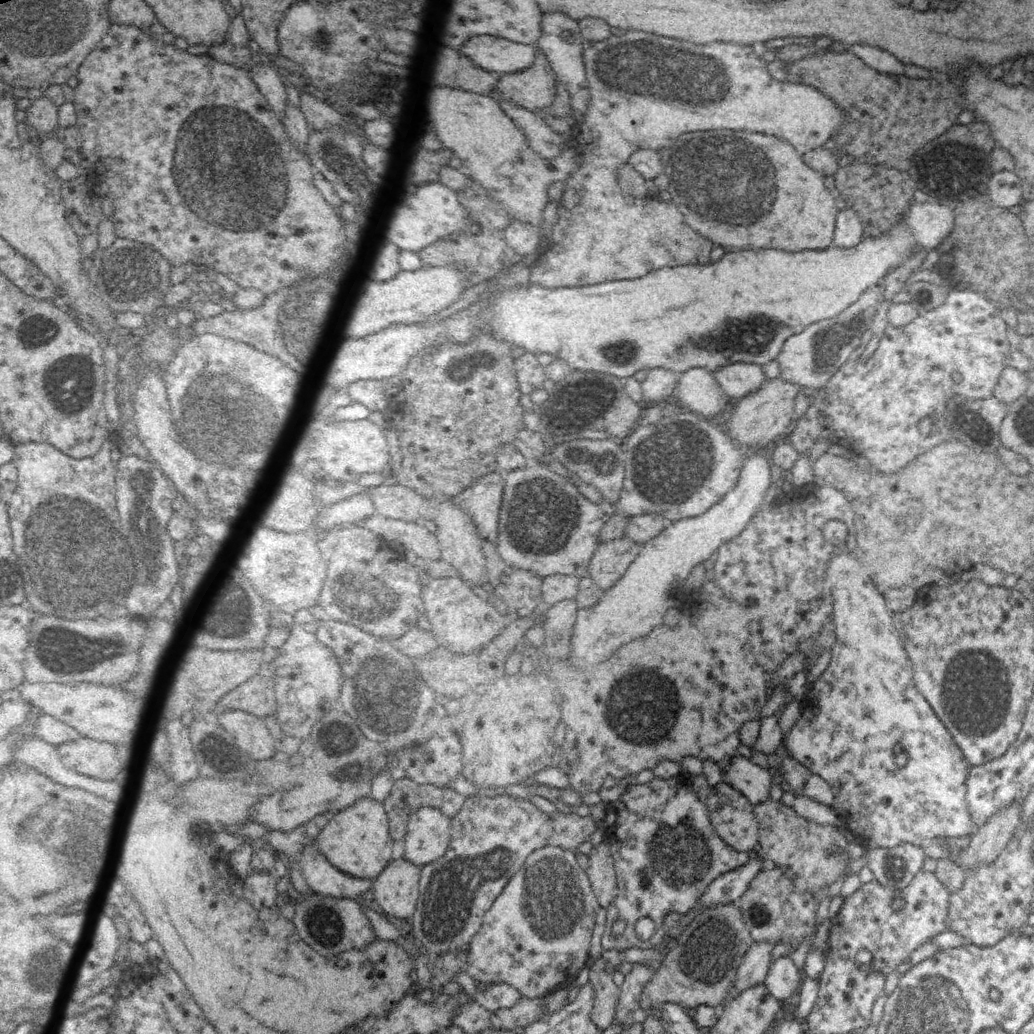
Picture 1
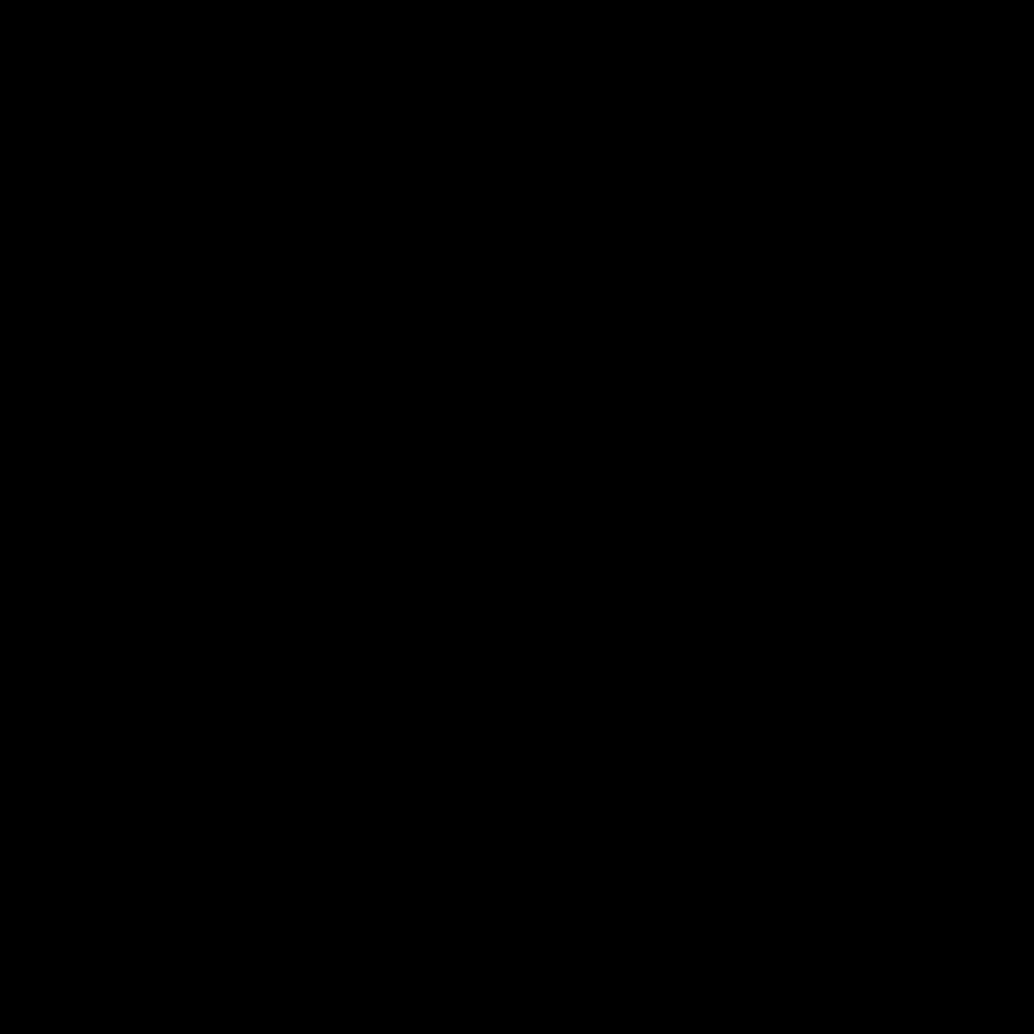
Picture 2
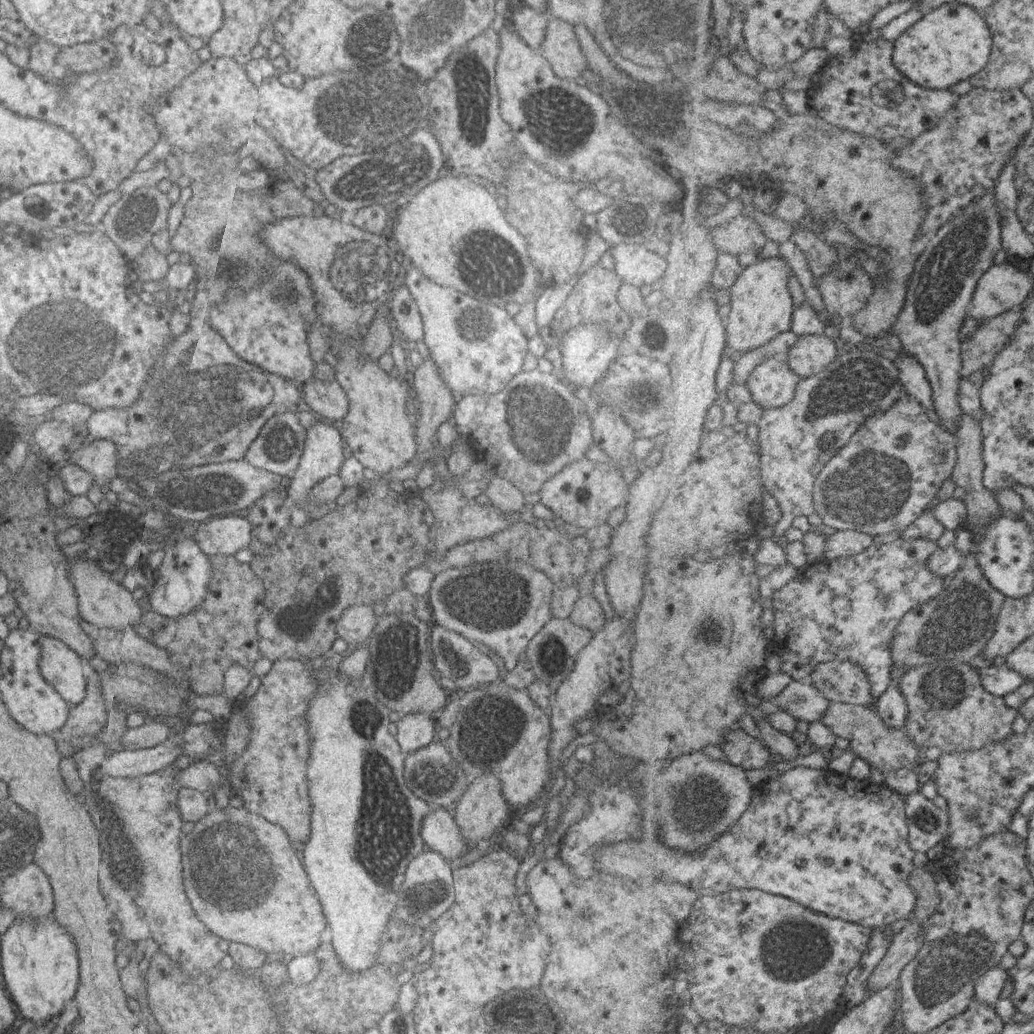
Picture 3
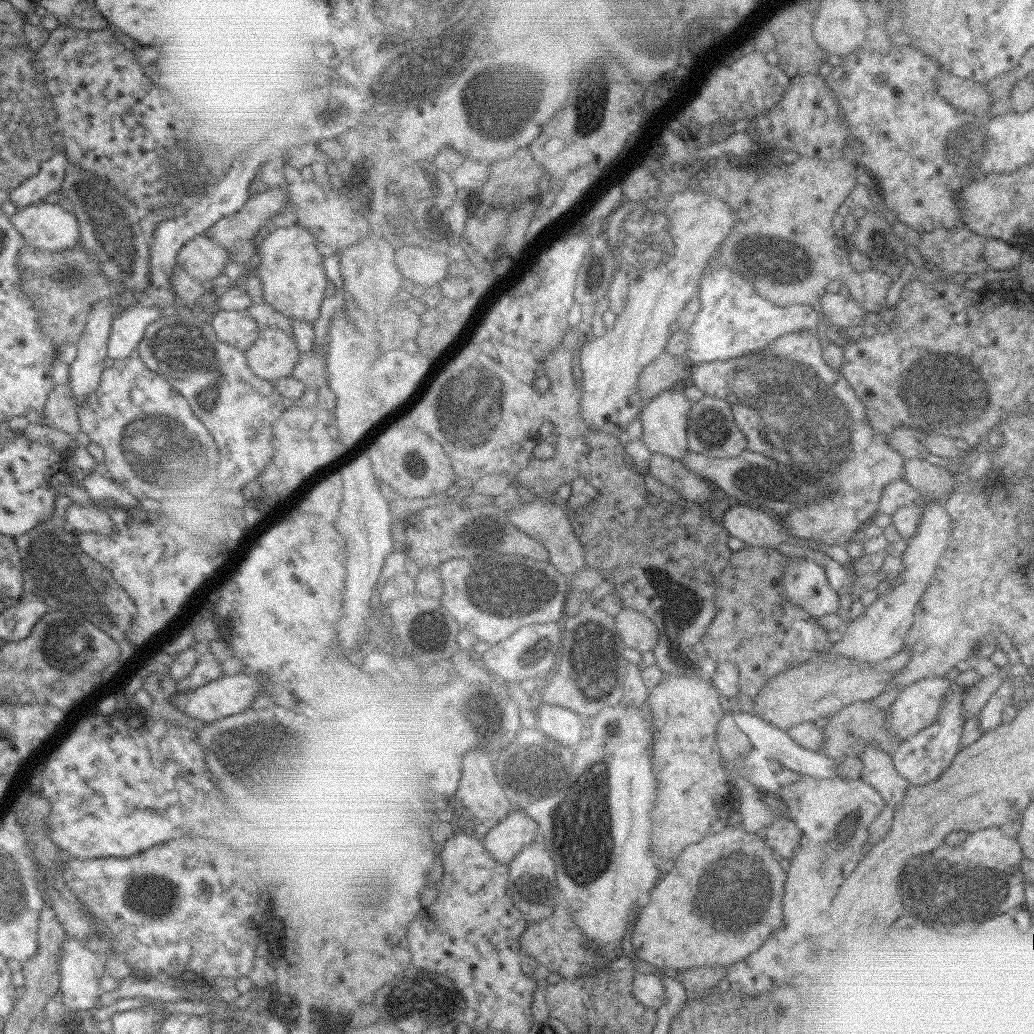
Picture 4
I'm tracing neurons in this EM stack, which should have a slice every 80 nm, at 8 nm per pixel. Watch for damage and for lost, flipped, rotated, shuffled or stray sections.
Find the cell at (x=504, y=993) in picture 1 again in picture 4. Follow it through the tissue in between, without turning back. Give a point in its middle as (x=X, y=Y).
(x=127, y=329)

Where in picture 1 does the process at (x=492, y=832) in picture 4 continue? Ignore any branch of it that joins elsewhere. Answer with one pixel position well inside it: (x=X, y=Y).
(x=735, y=379)

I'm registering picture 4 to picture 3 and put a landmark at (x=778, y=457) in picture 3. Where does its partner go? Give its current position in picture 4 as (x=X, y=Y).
(x=257, y=432)

